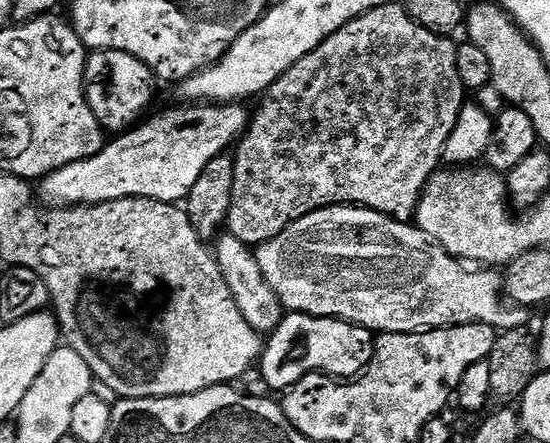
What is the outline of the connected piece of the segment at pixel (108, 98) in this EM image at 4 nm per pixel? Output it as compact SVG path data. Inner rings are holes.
M100 49L89 54L86 63L86 97L98 122L107 131L126 131L139 124L147 116L146 108L154 101L154 84L154 70L124 51Z

